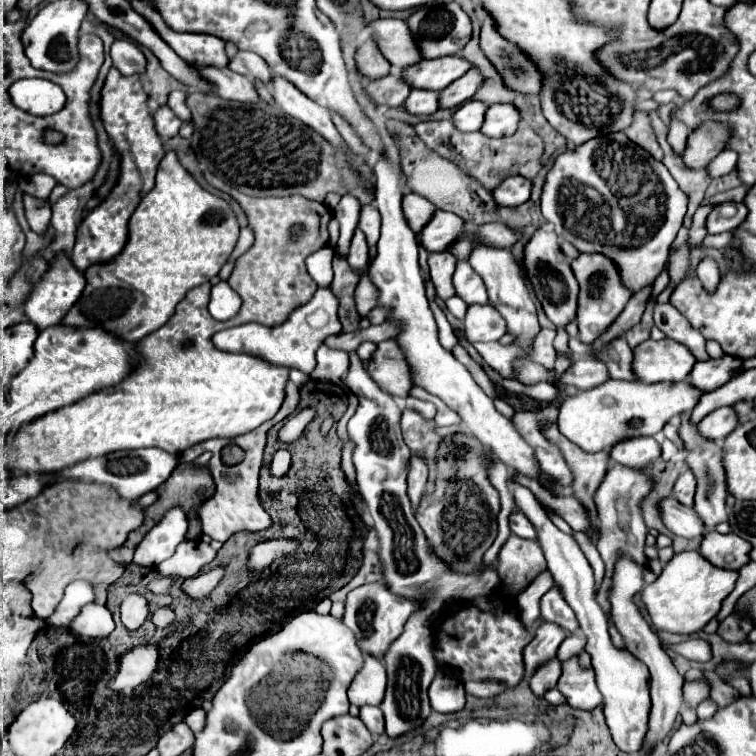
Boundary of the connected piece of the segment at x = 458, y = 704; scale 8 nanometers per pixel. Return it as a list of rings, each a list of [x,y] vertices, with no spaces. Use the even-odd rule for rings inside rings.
[[[435,678],[429,686],[431,708],[437,712],[459,712],[465,706],[463,684],[455,678]]]

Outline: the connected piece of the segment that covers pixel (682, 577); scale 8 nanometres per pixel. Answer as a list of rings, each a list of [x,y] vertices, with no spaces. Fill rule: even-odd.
[[[697,550],[681,552],[667,562],[663,574],[653,584],[643,588],[641,600],[645,602],[651,620],[659,630],[693,634],[699,632],[711,618],[719,614],[721,604],[733,592],[737,578],[739,578],[737,572],[713,566]]]

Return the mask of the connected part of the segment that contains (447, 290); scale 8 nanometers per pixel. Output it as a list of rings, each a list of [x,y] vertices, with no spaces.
[[[451,252],[429,254],[431,280],[433,280],[437,296],[441,300],[447,300],[447,298],[455,296],[455,288],[453,288],[453,280],[451,280],[453,272],[455,272],[455,264],[457,264],[457,258]]]

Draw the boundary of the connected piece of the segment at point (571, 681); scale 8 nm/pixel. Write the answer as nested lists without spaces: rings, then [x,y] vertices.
[[[573,656],[563,662],[563,674],[557,682],[557,690],[565,696],[565,702],[573,708],[593,710],[601,704],[603,696],[595,684],[593,668],[583,668],[579,656]]]

